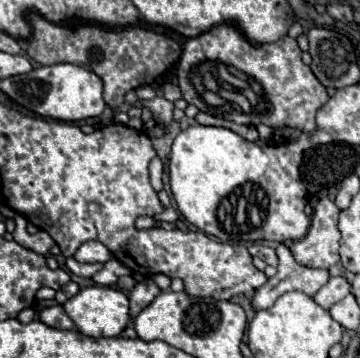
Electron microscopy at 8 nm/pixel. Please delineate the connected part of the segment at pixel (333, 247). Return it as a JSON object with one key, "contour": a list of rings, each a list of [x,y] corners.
{"contour":[[[322,197],[312,213],[308,233],[288,245],[294,259],[304,267],[330,269],[340,261],[340,231],[338,231],[340,209],[328,197]]]}

